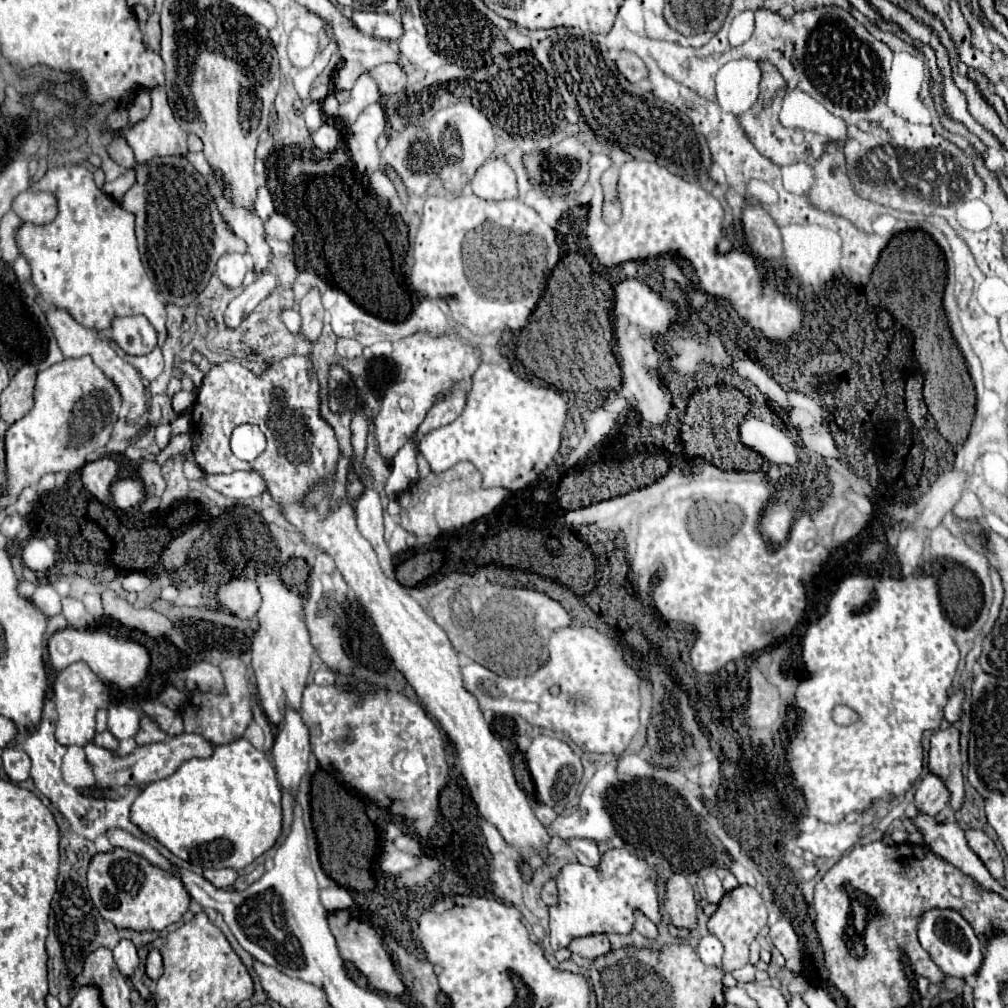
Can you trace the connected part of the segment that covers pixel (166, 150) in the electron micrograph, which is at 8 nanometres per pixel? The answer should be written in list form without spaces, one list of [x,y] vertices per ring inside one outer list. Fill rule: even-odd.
[[[163,84],[151,88],[151,90],[159,90],[163,94],[151,94],[153,106],[151,112],[145,120],[141,120],[139,124],[135,124],[133,128],[129,128],[125,134],[129,146],[133,148],[135,160],[141,164],[147,164],[149,160],[157,158],[157,156],[187,156],[187,134],[181,130],[181,126],[177,126],[177,120],[173,118],[173,112],[167,104],[167,94]]]

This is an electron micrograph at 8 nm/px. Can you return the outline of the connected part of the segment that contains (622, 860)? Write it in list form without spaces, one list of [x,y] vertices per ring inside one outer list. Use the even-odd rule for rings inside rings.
[[[615,848],[601,856],[599,868],[583,864],[567,864],[557,878],[559,906],[549,908],[549,944],[557,952],[573,938],[589,934],[627,934],[633,930],[633,910],[639,908],[651,922],[659,924],[661,906],[657,886],[653,882],[653,866],[633,856],[627,848]]]

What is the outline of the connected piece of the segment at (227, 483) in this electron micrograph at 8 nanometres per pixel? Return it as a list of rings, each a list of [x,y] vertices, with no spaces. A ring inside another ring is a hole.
[[[241,470],[233,474],[213,474],[205,476],[205,482],[221,492],[223,496],[245,500],[245,498],[255,498],[267,492],[267,484],[263,476],[257,470]]]

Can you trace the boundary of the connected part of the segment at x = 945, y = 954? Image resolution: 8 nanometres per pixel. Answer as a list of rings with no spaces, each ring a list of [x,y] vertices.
[[[929,910],[929,912],[925,912],[921,918],[921,924],[919,924],[919,942],[929,952],[931,960],[947,976],[957,976],[957,978],[977,976],[977,972],[983,964],[981,942],[977,940],[969,922],[965,922],[965,918],[961,918],[961,914],[957,914],[955,910]]]

